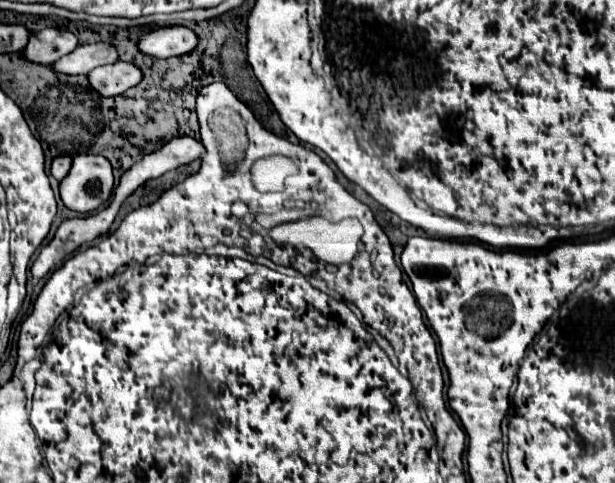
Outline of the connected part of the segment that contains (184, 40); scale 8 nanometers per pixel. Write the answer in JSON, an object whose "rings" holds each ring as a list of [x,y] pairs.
{"rings":[[[181,25],[159,27],[159,29],[143,35],[139,41],[139,49],[143,53],[149,53],[159,59],[185,55],[185,53],[193,51],[197,45],[199,45],[199,37],[191,29],[181,27]]]}

